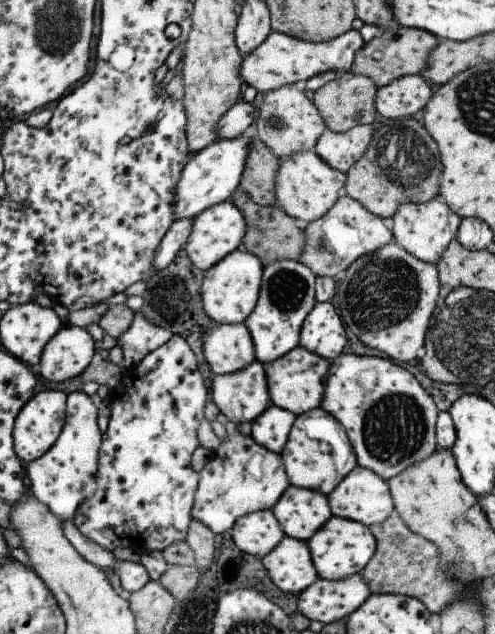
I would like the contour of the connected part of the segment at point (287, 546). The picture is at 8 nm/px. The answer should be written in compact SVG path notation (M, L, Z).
M284 535L278 545L261 559L270 581L281 593L293 599L318 579L306 546L306 541Z

